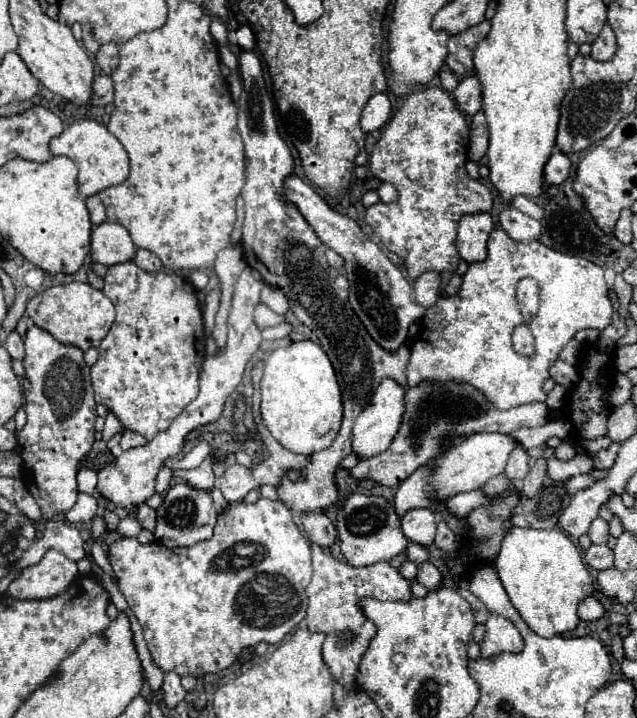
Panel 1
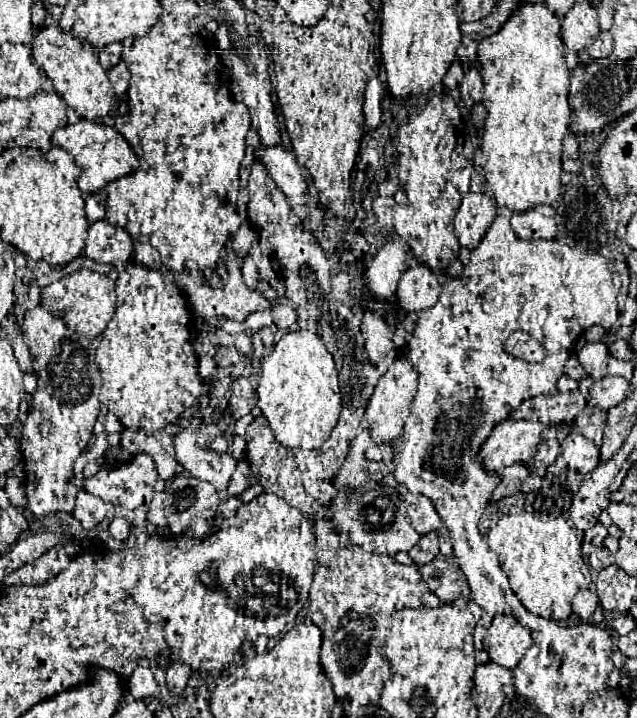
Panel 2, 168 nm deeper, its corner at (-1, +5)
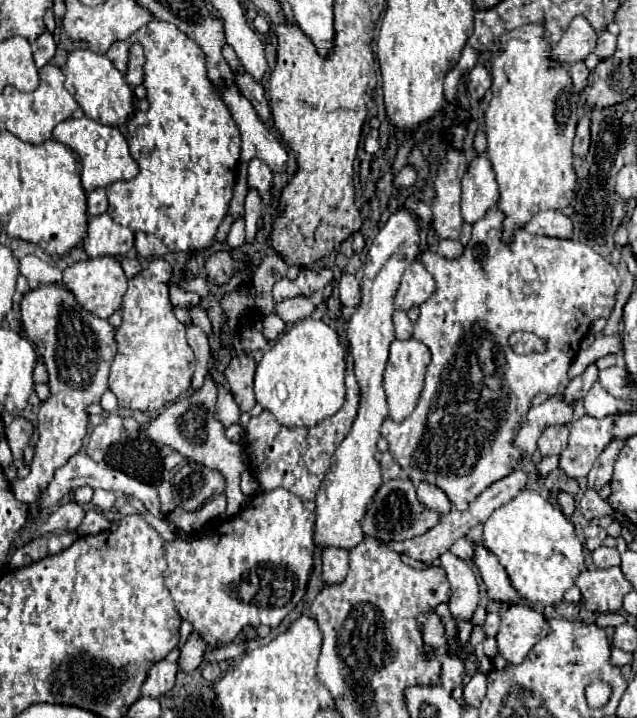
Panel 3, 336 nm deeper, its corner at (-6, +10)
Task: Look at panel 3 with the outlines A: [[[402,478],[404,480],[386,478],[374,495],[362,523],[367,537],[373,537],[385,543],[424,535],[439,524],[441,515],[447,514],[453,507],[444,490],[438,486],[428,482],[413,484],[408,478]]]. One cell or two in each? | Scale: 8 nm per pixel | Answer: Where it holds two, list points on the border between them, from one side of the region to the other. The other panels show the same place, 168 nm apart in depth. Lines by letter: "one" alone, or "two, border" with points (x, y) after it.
A: two, border (416, 484), (414, 487), (416, 497), (429, 509), (436, 509), (441, 514)

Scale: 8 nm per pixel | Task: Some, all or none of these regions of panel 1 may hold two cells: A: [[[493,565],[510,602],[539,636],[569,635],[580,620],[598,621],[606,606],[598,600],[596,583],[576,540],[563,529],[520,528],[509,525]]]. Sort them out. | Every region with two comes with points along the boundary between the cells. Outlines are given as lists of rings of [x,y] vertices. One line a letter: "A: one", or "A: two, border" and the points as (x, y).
A: two, border (595, 595), (587, 595), (577, 605), (576, 612), (580, 619)

